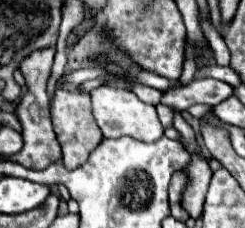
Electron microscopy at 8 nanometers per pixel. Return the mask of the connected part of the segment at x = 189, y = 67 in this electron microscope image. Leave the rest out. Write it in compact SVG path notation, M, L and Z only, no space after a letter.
M186 57L184 61L184 71L180 75L180 85L186 85L194 79L194 73L196 73L196 59L194 57Z

